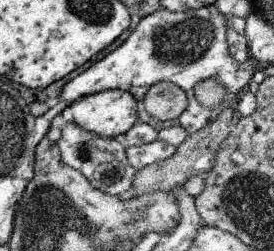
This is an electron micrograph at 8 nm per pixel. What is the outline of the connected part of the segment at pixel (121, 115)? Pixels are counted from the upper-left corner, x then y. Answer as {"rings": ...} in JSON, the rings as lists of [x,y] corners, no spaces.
{"rings":[[[102,91],[70,105],[74,125],[100,139],[126,135],[138,123],[138,99],[124,91]]]}

